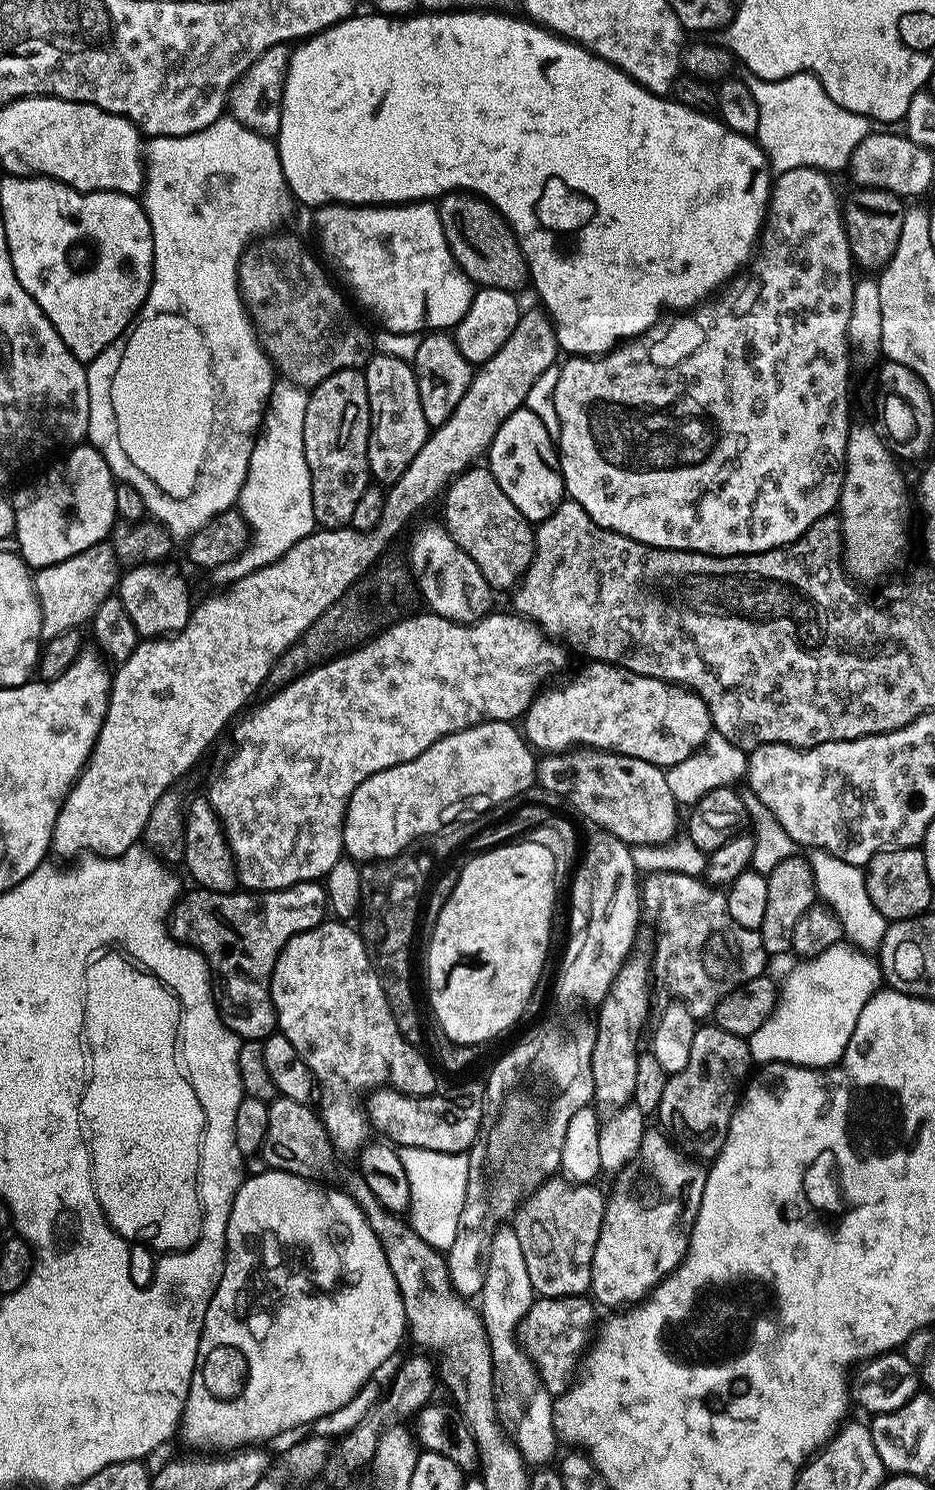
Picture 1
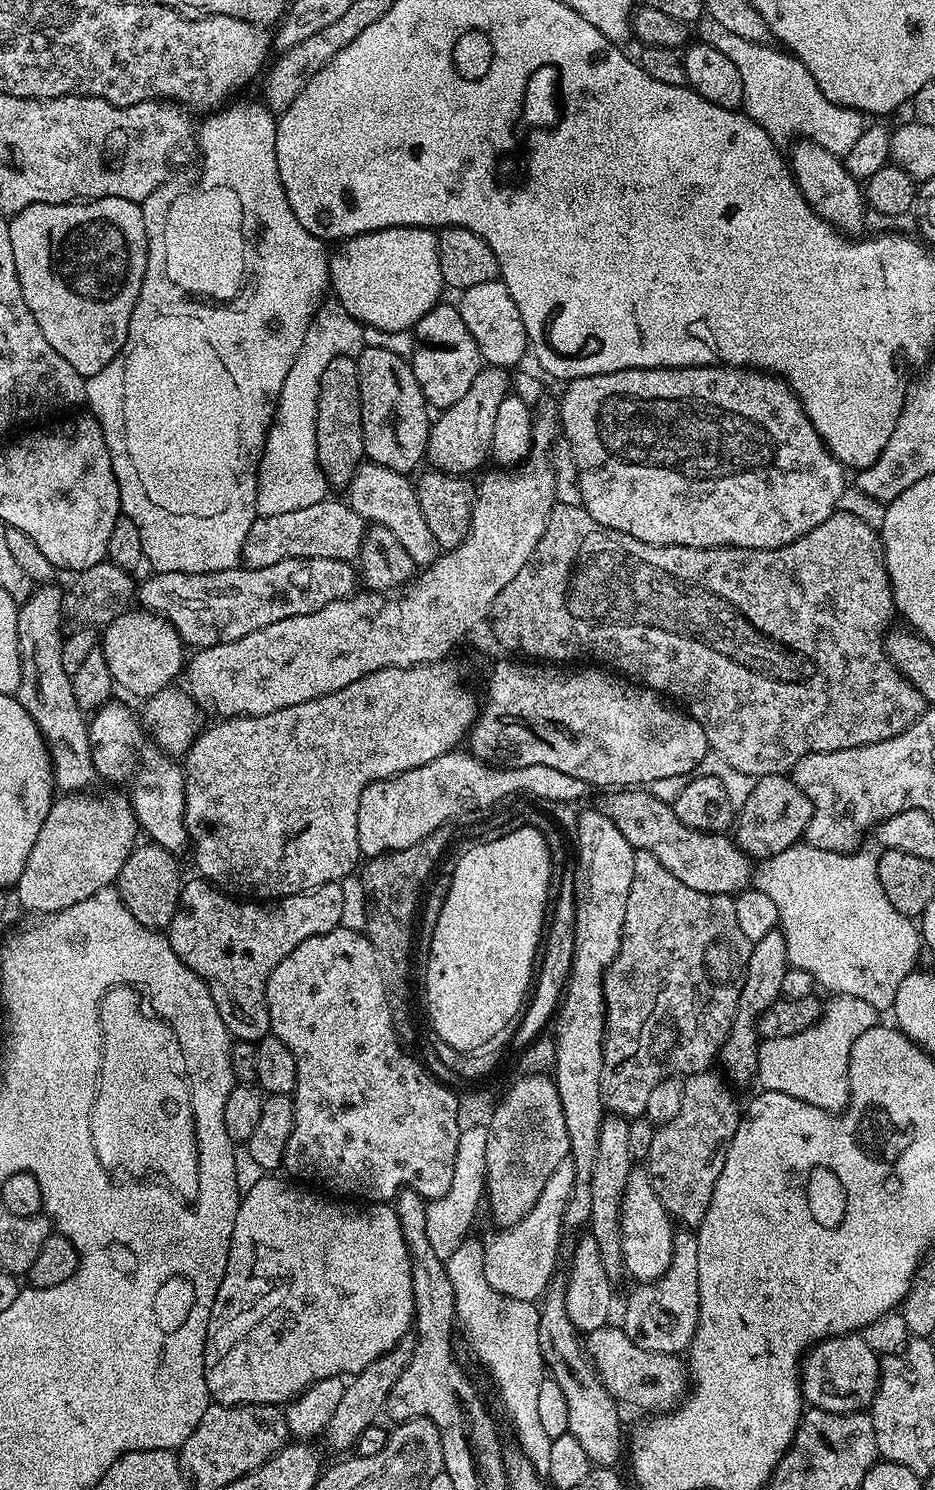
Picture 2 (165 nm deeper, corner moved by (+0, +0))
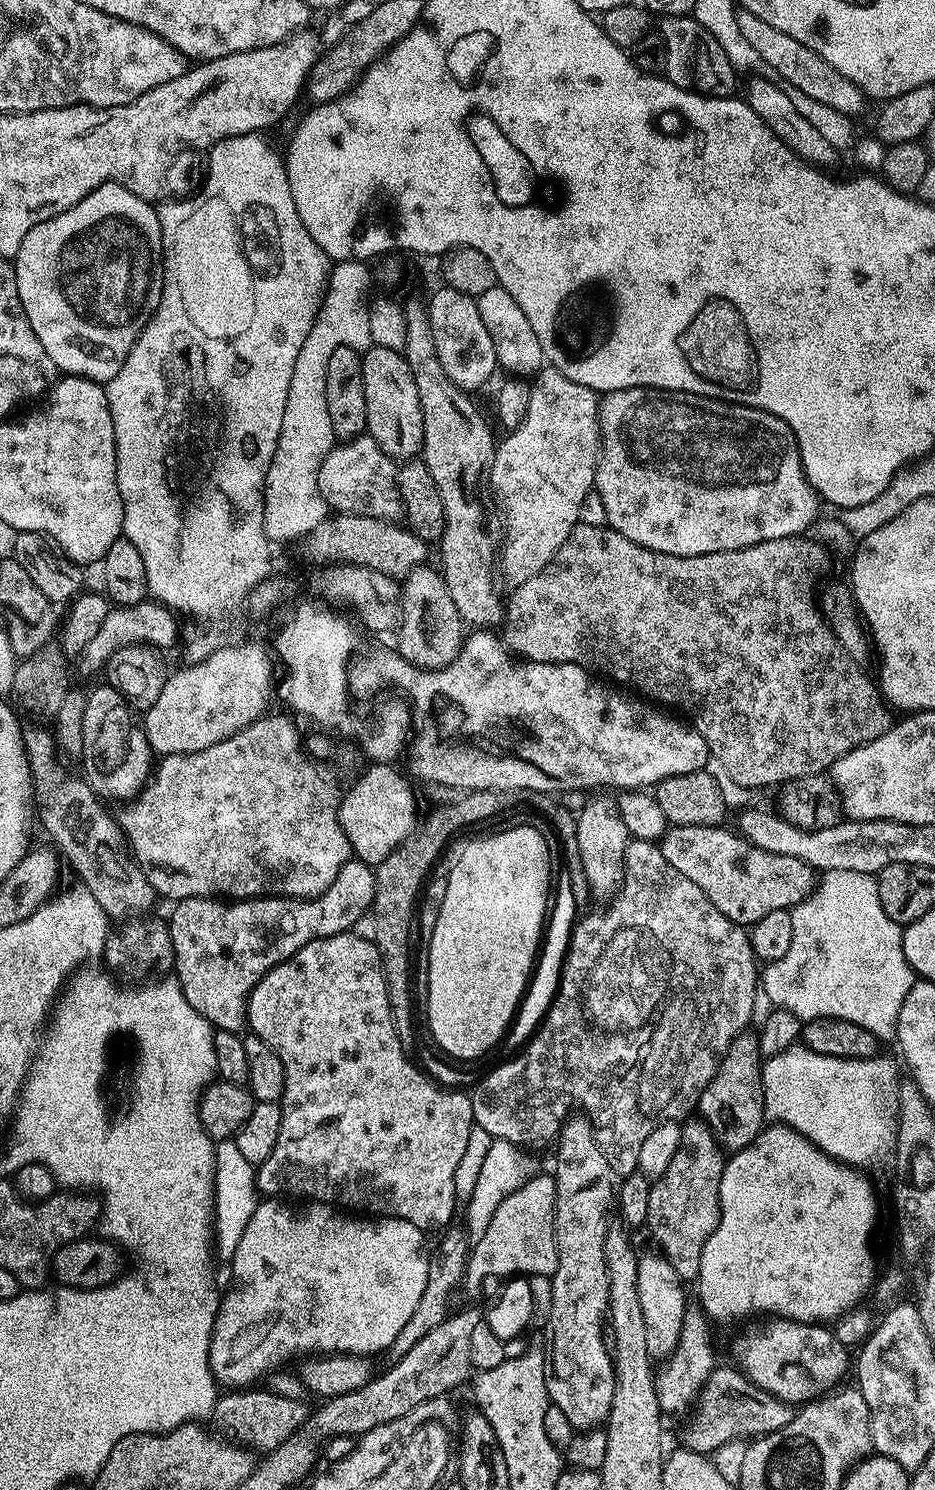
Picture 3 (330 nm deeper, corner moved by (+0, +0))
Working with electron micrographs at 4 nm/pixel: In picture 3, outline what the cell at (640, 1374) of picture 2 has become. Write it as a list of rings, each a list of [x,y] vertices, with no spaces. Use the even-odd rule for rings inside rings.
[[[717,1366],[703,1388],[700,1416],[693,1420],[692,1432],[686,1433],[683,1440],[692,1452],[712,1454],[715,1448],[720,1448],[731,1440],[748,1442],[753,1438],[769,1436],[771,1432],[782,1430],[782,1426],[789,1424],[793,1418],[793,1405],[762,1390],[743,1372],[732,1368]]]

